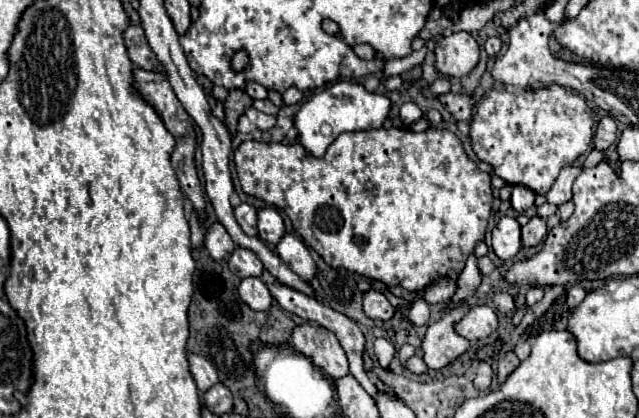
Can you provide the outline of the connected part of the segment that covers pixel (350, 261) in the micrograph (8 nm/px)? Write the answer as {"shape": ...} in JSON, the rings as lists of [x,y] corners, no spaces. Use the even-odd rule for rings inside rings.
{"shape":[[[431,126],[429,130],[425,130],[421,134],[411,132],[411,130],[403,130],[403,128],[377,128],[377,130],[369,130],[369,132],[345,132],[345,134],[337,136],[337,140],[327,148],[325,156],[321,156],[321,158],[311,156],[299,142],[295,142],[295,144],[277,142],[275,144],[275,142],[255,142],[255,140],[251,140],[251,142],[243,142],[235,150],[235,166],[237,166],[237,176],[239,176],[243,192],[251,194],[259,200],[265,200],[267,204],[283,210],[289,216],[295,234],[299,234],[303,238],[303,242],[309,248],[313,248],[329,266],[345,268],[345,270],[361,274],[361,276],[367,276],[369,280],[381,280],[389,286],[403,286],[409,292],[421,292],[429,284],[433,284],[441,278],[449,278],[449,280],[457,278],[457,274],[463,270],[469,254],[475,248],[475,242],[483,240],[487,220],[489,220],[489,214],[491,214],[491,204],[493,204],[489,174],[479,170],[477,162],[473,162],[465,154],[461,140],[453,132],[449,132],[445,128],[435,128],[435,126]],[[367,182],[377,184],[375,196],[369,196],[365,192]]]}

